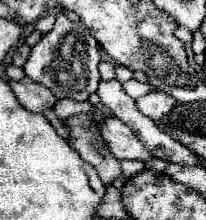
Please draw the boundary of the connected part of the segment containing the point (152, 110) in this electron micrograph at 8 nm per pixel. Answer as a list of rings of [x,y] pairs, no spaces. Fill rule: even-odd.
[[[152,89],[148,95],[136,99],[136,105],[138,105],[138,109],[140,109],[144,115],[148,115],[148,117],[154,119],[154,121],[158,121],[158,119],[162,119],[164,115],[168,115],[168,113],[174,109],[176,99],[170,97],[170,95],[166,95],[164,91]]]

